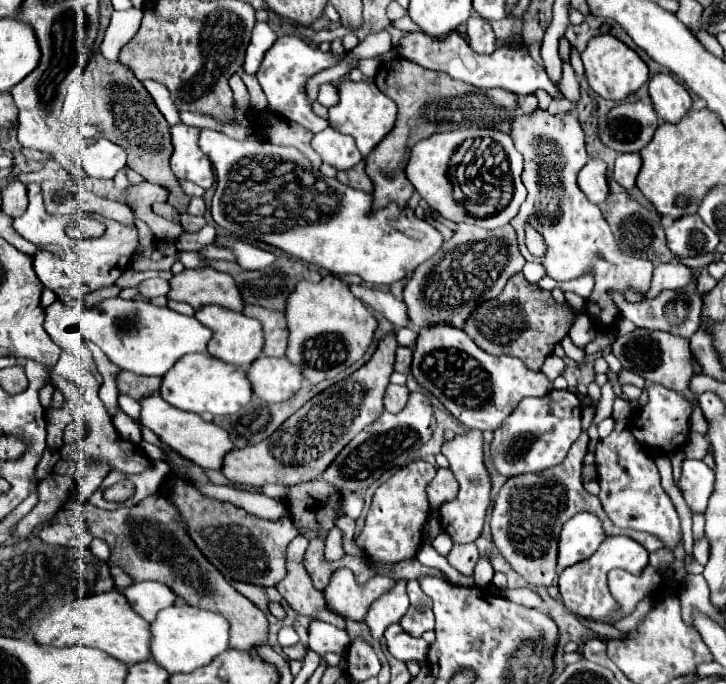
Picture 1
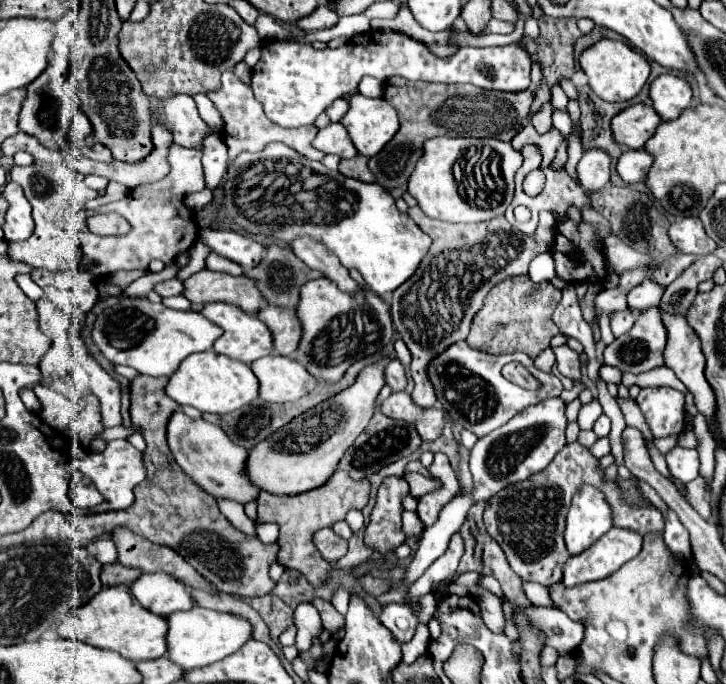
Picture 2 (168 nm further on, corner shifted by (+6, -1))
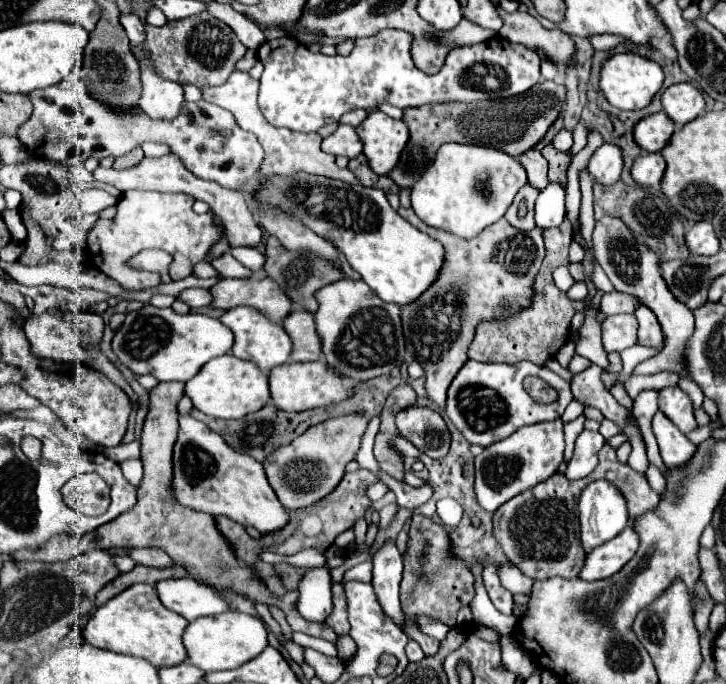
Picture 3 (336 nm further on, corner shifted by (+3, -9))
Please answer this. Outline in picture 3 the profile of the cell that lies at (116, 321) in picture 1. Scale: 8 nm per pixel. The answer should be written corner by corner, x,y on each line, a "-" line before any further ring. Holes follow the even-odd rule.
144,304
138,312
128,312
124,324
120,326
120,330
114,334
114,342
112,342
112,350
118,356
118,360
122,364
126,364
134,374
152,374
162,382
188,382
192,376
196,376
200,372
200,368
222,354
228,354
230,348
234,344
234,334
228,326
224,326
218,318
212,318
208,314
200,314
200,312
188,312
184,316
176,314
172,308
154,308
150,304

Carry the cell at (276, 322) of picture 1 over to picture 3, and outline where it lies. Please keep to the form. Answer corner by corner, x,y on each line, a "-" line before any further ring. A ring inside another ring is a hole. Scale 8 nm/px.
294,310
284,322
282,322
284,330
290,334
292,338
292,354
290,360
292,362
314,362
322,358
320,352
320,334
316,332
316,324
314,324
314,314
306,312
306,310

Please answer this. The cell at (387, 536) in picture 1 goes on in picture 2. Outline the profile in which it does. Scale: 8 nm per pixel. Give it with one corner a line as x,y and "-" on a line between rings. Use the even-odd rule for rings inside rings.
387,476
379,486
371,522
365,526
365,544
381,556
395,552
395,548
405,542
401,530
405,496
409,496
409,484
403,476

